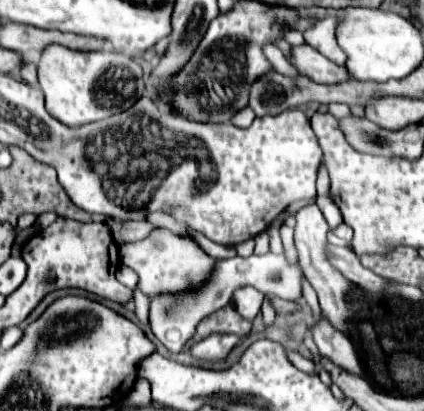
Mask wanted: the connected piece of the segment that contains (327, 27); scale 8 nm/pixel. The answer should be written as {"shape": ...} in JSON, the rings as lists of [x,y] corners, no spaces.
{"shape":[[[332,17],[321,18],[316,23],[316,27],[312,27],[312,31],[304,33],[304,39],[308,45],[312,45],[320,53],[324,53],[330,61],[344,65],[348,55],[340,49],[338,41],[336,41],[336,27],[338,27],[336,19]]]}

